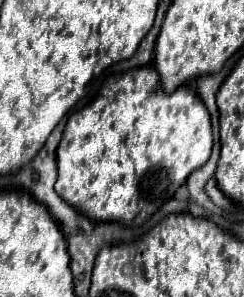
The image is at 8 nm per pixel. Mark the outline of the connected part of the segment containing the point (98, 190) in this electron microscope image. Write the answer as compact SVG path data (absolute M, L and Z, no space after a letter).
M153 66L133 68L109 76L101 86L99 96L69 118L57 150L59 178L55 190L67 204L75 206L75 210L91 220L119 220L127 226L135 226L149 218L159 206L163 206L163 202L173 198L187 176L207 162L211 146L211 118L195 90L179 86L175 92L167 94Z

